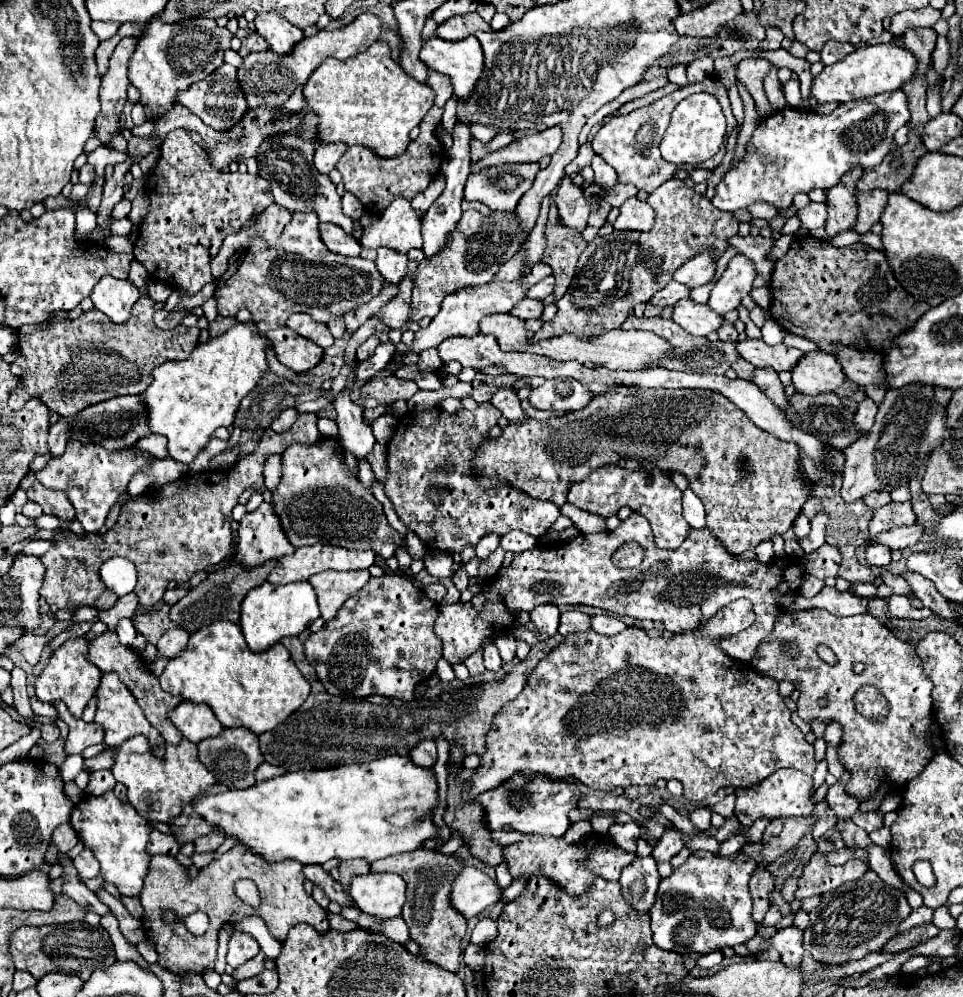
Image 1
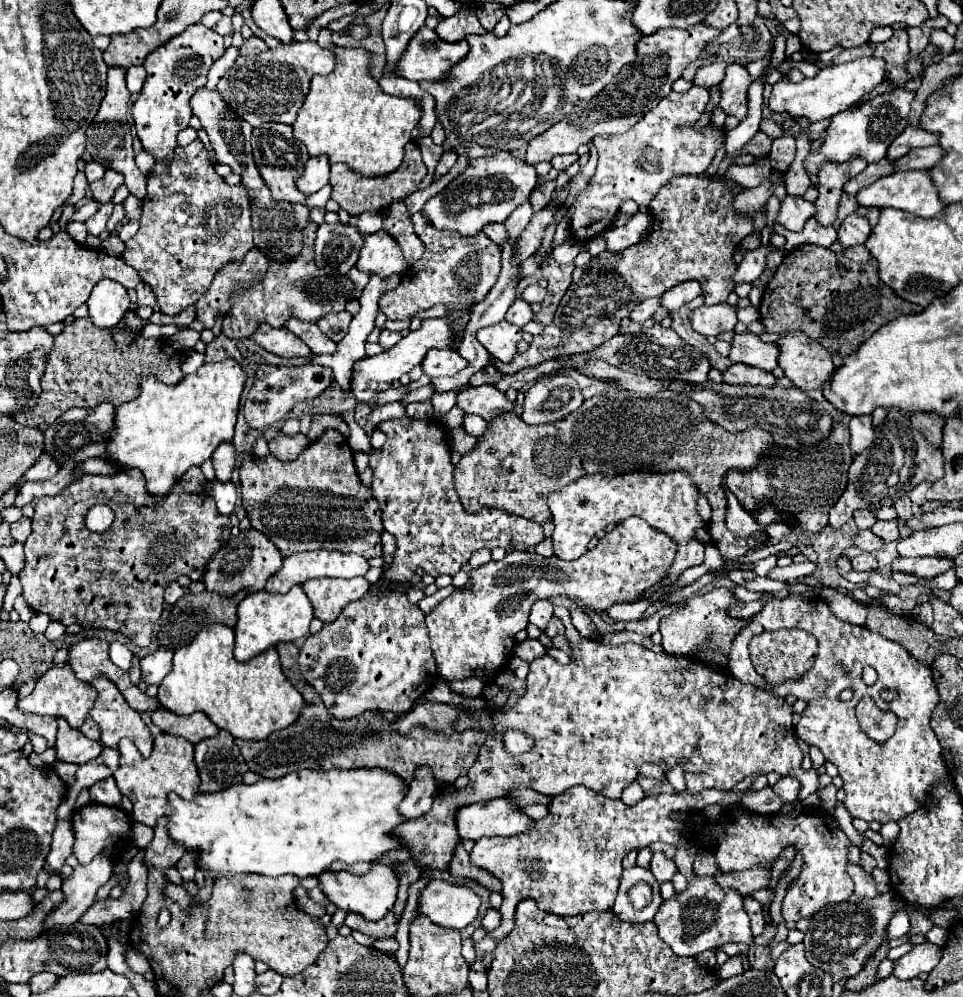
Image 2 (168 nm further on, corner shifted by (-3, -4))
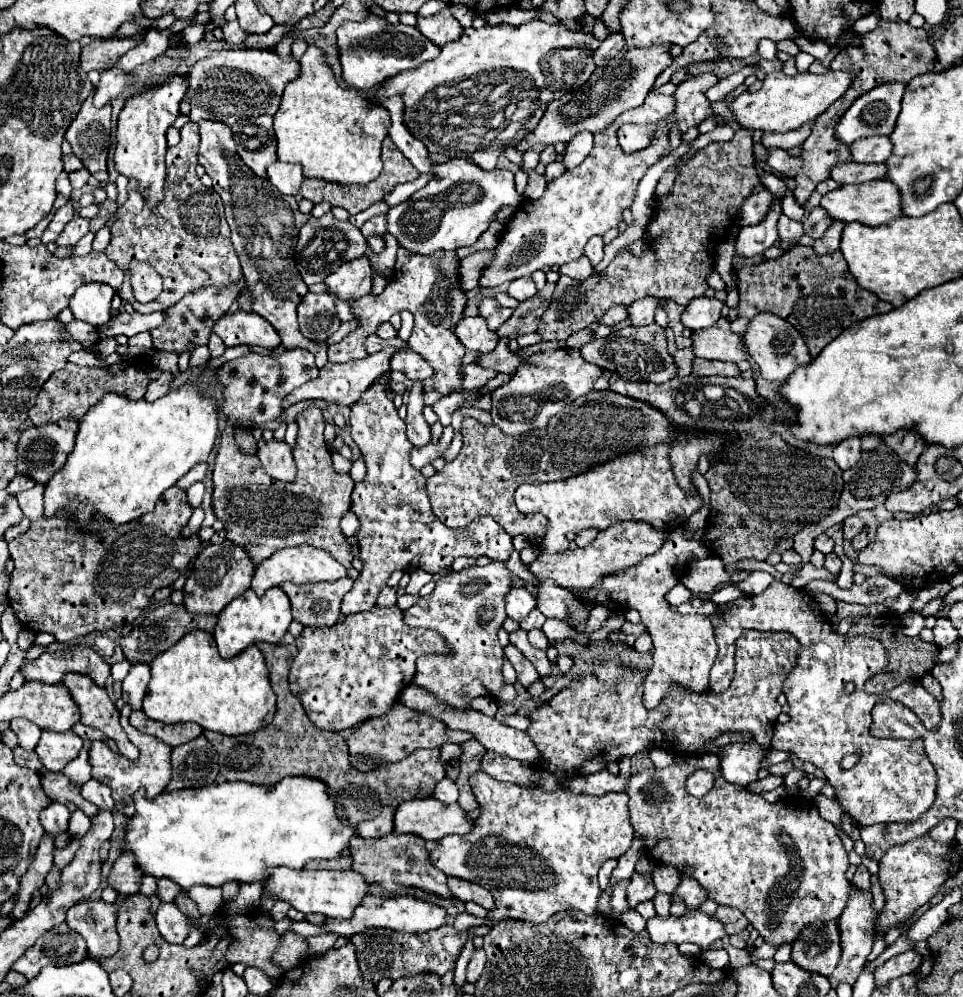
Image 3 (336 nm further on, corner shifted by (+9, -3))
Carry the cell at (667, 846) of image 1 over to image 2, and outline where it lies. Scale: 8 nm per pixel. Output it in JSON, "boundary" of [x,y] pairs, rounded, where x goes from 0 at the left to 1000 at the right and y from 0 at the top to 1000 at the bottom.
{"boundary":[[[681,855],[681,857],[677,859],[675,873],[677,873],[677,877],[681,879],[681,883],[687,887],[687,885],[692,885],[692,883],[698,883],[698,879],[702,877],[704,871],[702,871],[700,863],[692,861],[687,855]]]}

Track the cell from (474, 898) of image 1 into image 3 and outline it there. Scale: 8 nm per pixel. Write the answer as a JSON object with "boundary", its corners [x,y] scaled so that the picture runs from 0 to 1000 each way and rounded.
{"boundary":[[[382,900],[374,910],[370,910],[366,922],[351,924],[351,922],[339,922],[336,924],[336,934],[339,936],[349,936],[357,942],[363,942],[370,936],[376,936],[380,932],[405,932],[405,934],[417,934],[417,936],[442,936],[449,932],[455,932],[457,928],[463,926],[463,914],[455,908],[447,908],[442,904],[430,902],[430,900]]]}

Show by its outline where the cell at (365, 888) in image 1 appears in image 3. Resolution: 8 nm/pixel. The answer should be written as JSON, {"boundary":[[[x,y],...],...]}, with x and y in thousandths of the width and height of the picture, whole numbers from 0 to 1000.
{"boundary":[[[287,870],[278,874],[278,882],[274,882],[272,900],[285,900],[301,906],[312,916],[332,916],[343,922],[363,922],[374,904],[382,898],[384,888],[370,874],[320,874],[320,872],[301,872]]]}

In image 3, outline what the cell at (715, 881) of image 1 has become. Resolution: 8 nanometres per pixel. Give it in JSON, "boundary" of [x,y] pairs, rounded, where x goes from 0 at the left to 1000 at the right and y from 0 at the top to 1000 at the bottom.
{"boundary":[[[714,912],[714,916],[706,922],[685,922],[681,918],[673,924],[671,934],[675,936],[675,942],[679,946],[721,946],[727,950],[727,956],[735,954],[744,942],[750,942],[754,938],[752,928],[746,922],[731,918],[723,912]]]}

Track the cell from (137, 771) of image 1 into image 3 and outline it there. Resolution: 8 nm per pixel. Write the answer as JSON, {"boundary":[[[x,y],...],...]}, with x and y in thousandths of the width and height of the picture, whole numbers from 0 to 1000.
{"boundary":[[[130,706],[125,713],[125,725],[127,729],[131,731],[131,737],[133,741],[143,749],[145,753],[145,759],[141,763],[133,763],[129,757],[125,755],[116,755],[114,749],[106,743],[96,743],[93,747],[93,753],[91,753],[91,763],[96,767],[96,779],[108,787],[112,787],[116,791],[116,799],[118,799],[118,809],[120,813],[125,813],[127,817],[131,819],[137,819],[139,817],[139,803],[137,803],[137,797],[143,793],[143,791],[152,791],[152,797],[154,799],[160,799],[160,797],[166,797],[170,795],[170,789],[172,785],[177,783],[177,775],[179,775],[179,769],[177,769],[177,753],[179,749],[168,745],[166,741],[160,741],[156,737],[147,737],[143,731],[139,731],[134,725],[134,718],[137,715],[135,707]]]}

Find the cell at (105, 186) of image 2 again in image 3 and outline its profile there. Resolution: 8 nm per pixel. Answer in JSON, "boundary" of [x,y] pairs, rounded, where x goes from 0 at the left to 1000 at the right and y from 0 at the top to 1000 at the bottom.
{"boundary":[[[83,170],[83,172],[79,172],[79,174],[73,174],[73,176],[71,176],[75,190],[87,190],[87,188],[89,188],[91,178],[93,178],[93,174],[91,174],[89,170]]]}

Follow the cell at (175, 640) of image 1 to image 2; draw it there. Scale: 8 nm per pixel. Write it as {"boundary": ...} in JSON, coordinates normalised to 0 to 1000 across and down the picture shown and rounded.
{"boundary":[[[166,650],[145,662],[147,680],[152,682],[152,686],[166,686],[168,684],[168,680],[179,670],[179,658],[181,658],[181,654],[177,650]]]}

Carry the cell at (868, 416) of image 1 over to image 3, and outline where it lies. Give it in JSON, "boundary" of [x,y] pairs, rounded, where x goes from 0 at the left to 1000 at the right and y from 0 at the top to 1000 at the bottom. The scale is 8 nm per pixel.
{"boundary":[[[883,438],[870,444],[866,448],[866,462],[870,468],[874,468],[874,472],[879,472],[879,468],[889,468],[889,462],[893,462],[893,440]]]}

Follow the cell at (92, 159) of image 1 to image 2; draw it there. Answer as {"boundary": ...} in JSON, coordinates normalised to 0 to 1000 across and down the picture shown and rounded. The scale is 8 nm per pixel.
{"boundary":[[[145,150],[145,152],[141,154],[141,166],[143,166],[144,171],[147,171],[150,175],[154,175],[154,173],[160,169],[160,164],[162,164],[162,158],[160,158],[156,152]]]}

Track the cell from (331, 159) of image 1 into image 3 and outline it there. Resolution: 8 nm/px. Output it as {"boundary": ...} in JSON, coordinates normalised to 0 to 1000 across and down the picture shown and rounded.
{"boundary":[[[282,163],[278,168],[278,182],[295,196],[309,196],[312,184],[316,182],[314,168],[305,163]]]}

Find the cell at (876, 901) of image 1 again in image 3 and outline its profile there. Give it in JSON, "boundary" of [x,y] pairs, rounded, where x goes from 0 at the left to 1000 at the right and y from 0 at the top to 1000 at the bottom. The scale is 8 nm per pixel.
{"boundary":[[[870,924],[860,928],[835,930],[827,946],[822,948],[822,966],[835,974],[860,980],[872,964]]]}

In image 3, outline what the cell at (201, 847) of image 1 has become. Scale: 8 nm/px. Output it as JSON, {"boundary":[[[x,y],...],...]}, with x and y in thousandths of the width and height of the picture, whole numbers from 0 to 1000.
{"boundary":[[[166,882],[166,884],[164,884],[164,894],[162,894],[162,898],[164,898],[166,904],[179,906],[181,900],[183,900],[187,894],[189,894],[189,892],[187,892],[183,886],[179,886],[177,882]]]}

